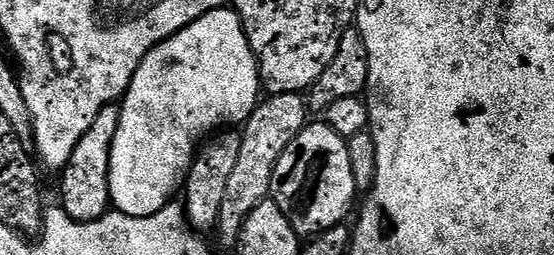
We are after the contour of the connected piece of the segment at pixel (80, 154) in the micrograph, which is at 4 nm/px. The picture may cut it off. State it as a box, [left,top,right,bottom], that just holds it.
[60,104,120,221]

